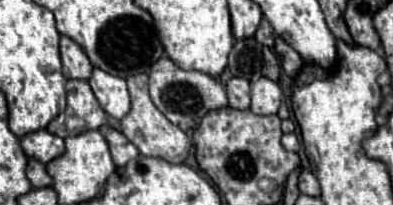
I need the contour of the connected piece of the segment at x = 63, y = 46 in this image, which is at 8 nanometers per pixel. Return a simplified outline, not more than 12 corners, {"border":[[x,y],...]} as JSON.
{"border":[[68,36],[60,38],[66,78],[88,80],[92,64]]}

